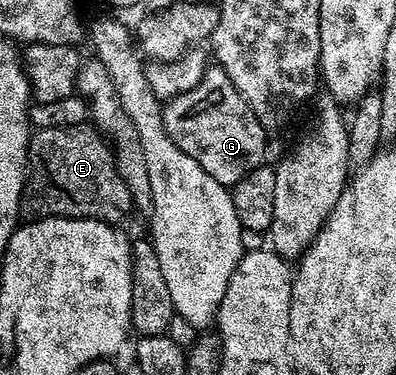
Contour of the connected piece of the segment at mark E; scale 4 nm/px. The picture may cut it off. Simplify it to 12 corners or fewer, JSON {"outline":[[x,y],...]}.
{"outline":[[46,125],[29,141],[30,220],[120,224],[134,210],[110,140]]}

